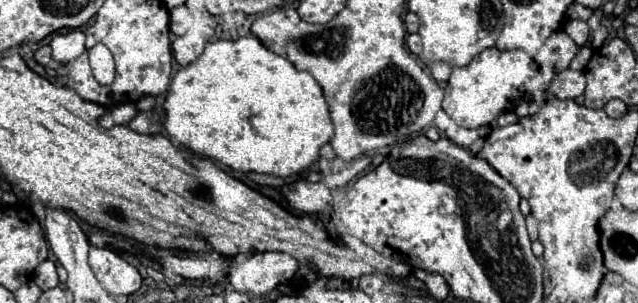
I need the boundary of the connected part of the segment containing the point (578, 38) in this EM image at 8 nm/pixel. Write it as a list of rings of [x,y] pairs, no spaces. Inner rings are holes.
[[[569,20],[564,26],[564,31],[571,36],[577,46],[583,46],[589,40],[590,29],[586,21]]]

